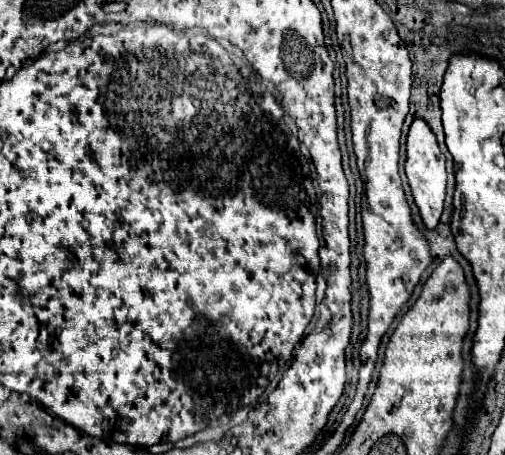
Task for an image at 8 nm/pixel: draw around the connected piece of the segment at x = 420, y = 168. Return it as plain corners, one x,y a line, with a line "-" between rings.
414,119
408,131
408,143
406,143
408,159
406,159
406,175
412,187
412,195
416,205
420,207
422,219
428,229
434,229
442,215
442,205
446,197
446,167
444,167
444,155
436,143
436,135
428,127
424,119

